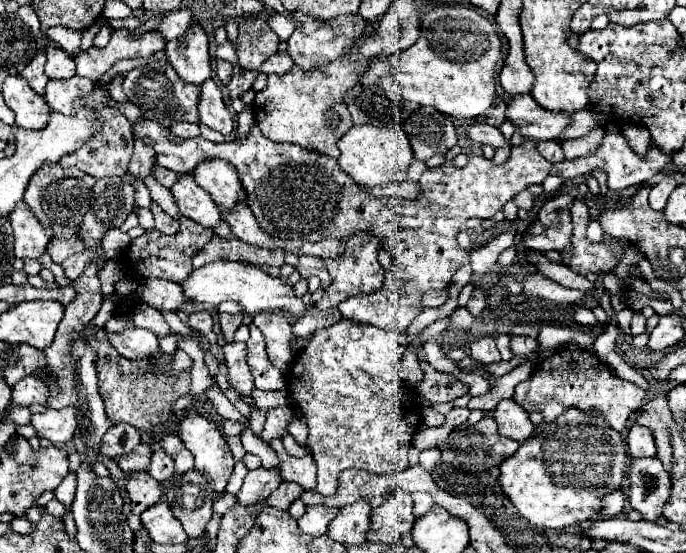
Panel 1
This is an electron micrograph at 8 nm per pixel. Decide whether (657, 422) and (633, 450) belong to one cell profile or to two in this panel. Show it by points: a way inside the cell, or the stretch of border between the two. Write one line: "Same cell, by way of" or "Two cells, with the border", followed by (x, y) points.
Two cells, with the border (636, 424), (648, 427), (649, 431), (653, 432), (653, 439), (656, 441), (657, 446), (657, 456)

